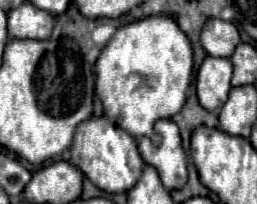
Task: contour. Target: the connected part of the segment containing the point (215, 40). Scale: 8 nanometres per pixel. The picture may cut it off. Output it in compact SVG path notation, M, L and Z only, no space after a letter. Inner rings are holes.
M209 18L201 30L201 44L211 56L229 58L239 42L239 30L221 18Z

